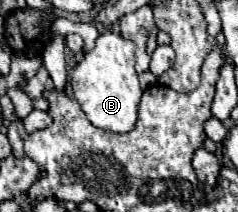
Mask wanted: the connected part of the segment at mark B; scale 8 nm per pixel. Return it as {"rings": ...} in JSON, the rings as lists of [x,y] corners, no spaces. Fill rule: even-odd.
{"rings":[[[111,31],[99,35],[95,49],[73,69],[71,87],[83,113],[95,127],[111,133],[129,133],[137,123],[137,107],[143,95],[135,71],[135,43]]]}

